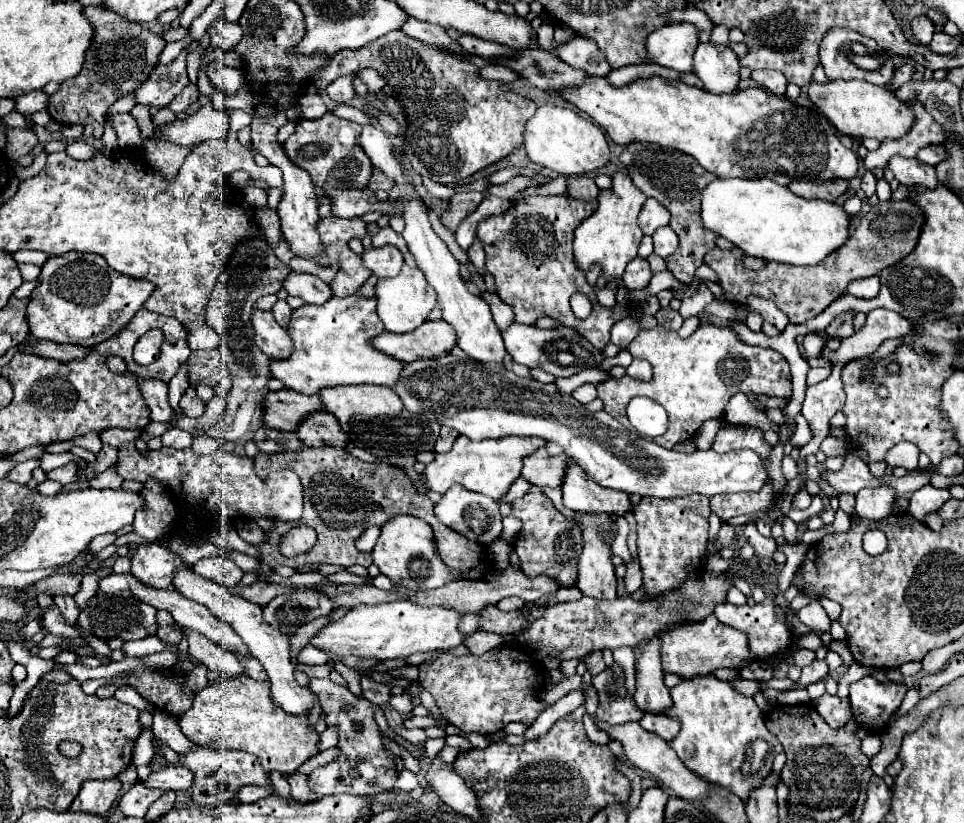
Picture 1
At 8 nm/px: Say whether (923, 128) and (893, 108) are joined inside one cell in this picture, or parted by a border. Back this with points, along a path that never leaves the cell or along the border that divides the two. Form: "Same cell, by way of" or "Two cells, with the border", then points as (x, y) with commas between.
Two cells, with the border (882, 142), (899, 139), (912, 129), (915, 123), (915, 113), (911, 102)

